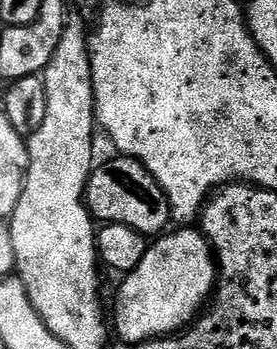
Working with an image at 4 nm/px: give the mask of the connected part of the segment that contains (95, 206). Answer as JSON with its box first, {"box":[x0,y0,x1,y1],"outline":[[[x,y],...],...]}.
{"box":[86,160,172,236],"outline":[[[122,160],[115,170],[95,169],[86,186],[86,209],[95,223],[120,226],[143,236],[158,234],[172,222],[166,193],[137,160]]]}

